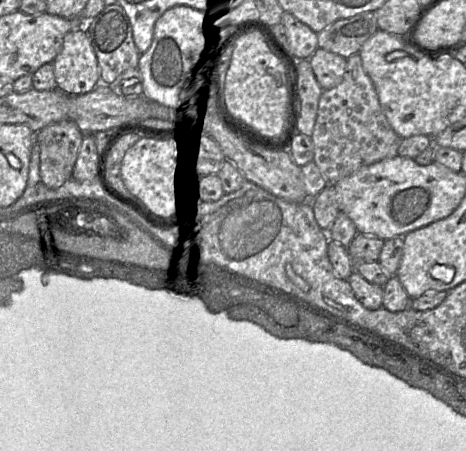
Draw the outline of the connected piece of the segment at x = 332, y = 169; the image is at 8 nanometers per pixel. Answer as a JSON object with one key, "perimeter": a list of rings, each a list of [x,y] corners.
{"perimeter":[[[359,53],[347,58],[341,83],[332,89],[323,90],[311,139],[314,149],[313,162],[329,184],[335,184],[366,165],[398,155],[402,138],[393,130],[383,113],[375,86],[363,67]]]}

